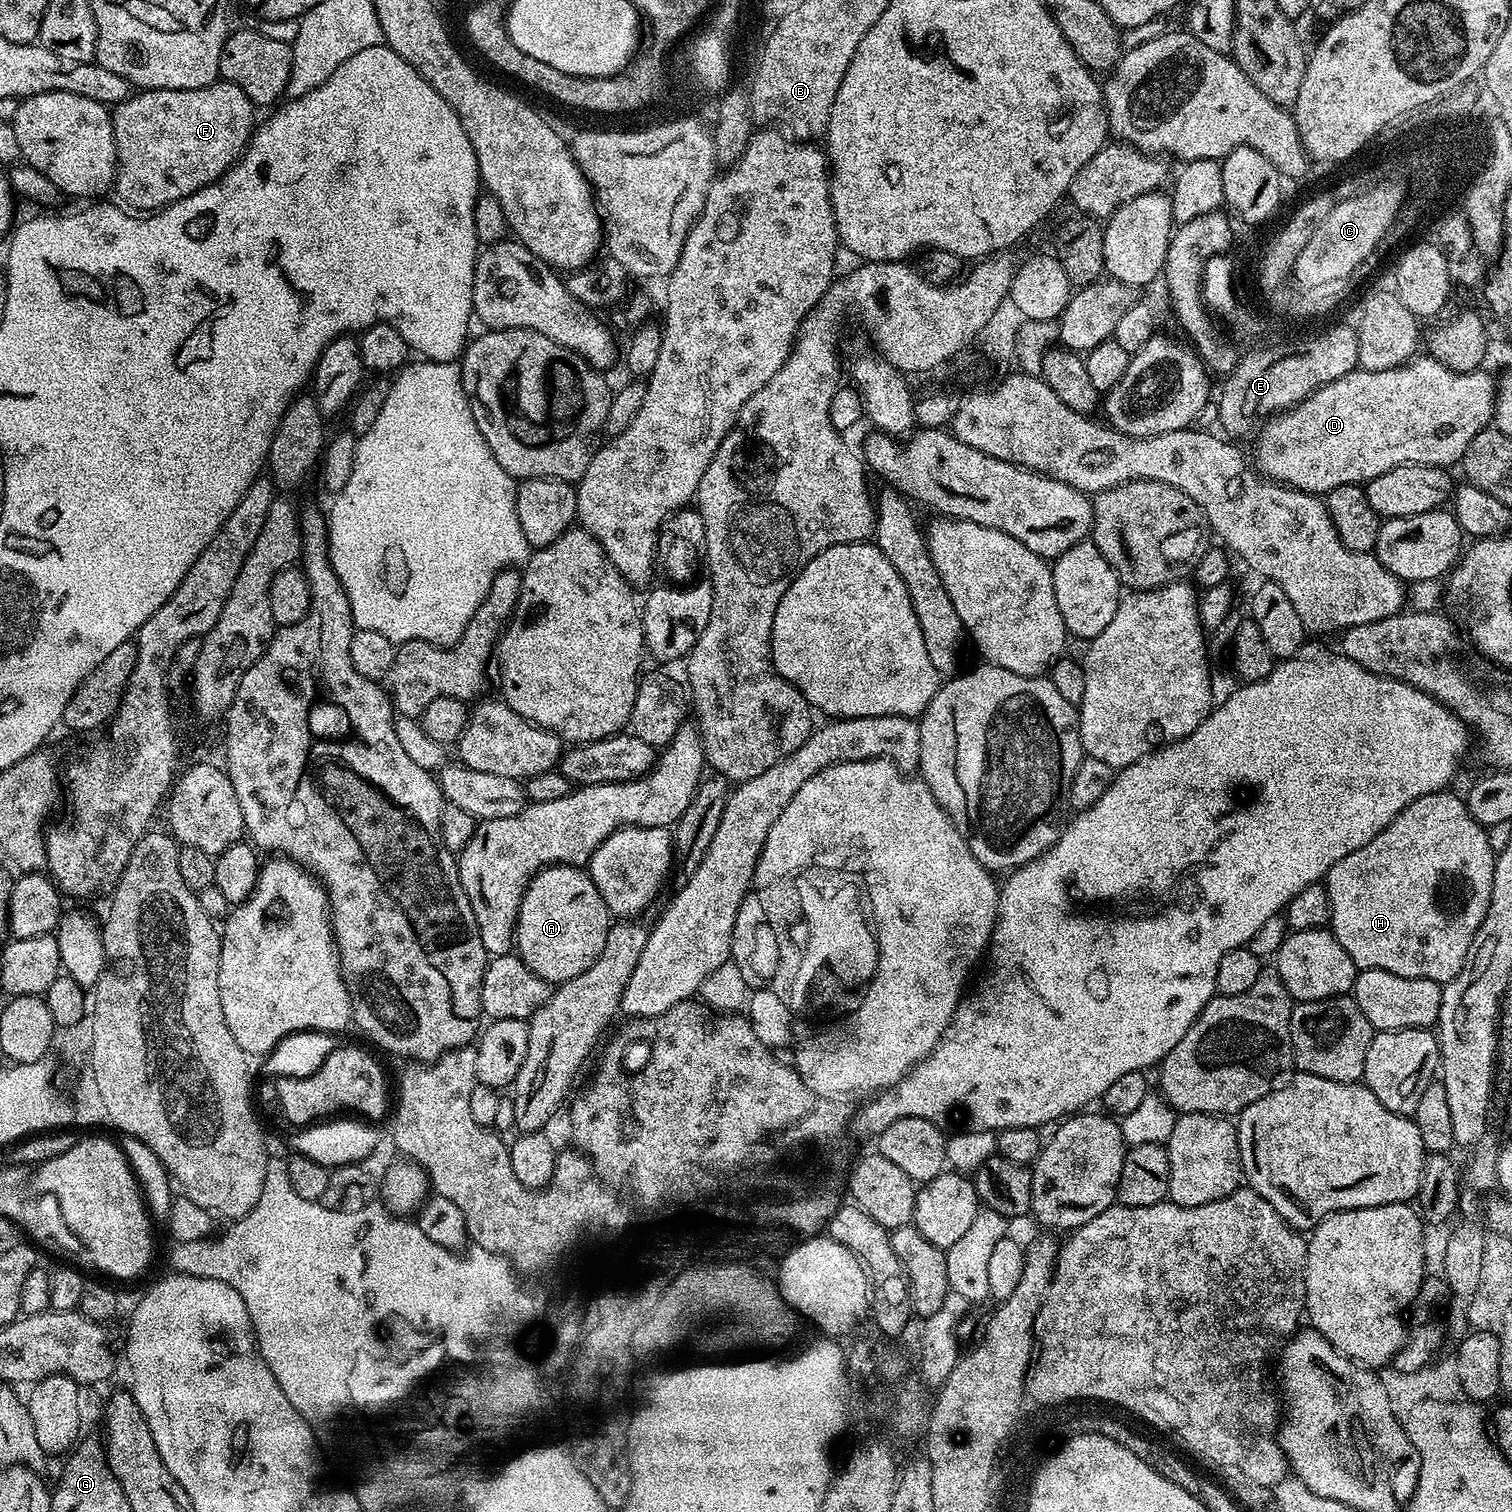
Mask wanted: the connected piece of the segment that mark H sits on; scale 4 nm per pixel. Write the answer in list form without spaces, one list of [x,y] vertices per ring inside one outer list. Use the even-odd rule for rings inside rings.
[[[1452,790],[1426,794],[1410,806],[1406,806],[1406,810],[1402,810],[1402,814],[1398,814],[1398,818],[1394,818],[1394,822],[1390,822],[1390,826],[1386,826],[1386,830],[1374,834],[1374,838],[1370,838],[1370,842],[1366,842],[1366,846],[1354,850],[1354,854],[1346,854],[1346,858],[1342,858],[1342,862],[1334,862],[1334,866],[1328,871],[1326,877],[1330,910],[1332,911],[1330,931],[1338,938],[1342,950],[1346,950],[1346,954],[1350,954],[1357,969],[1390,970],[1390,974],[1402,974],[1402,978],[1426,978],[1430,982],[1438,982],[1441,986],[1449,984],[1468,960],[1468,951],[1474,942],[1474,934],[1486,918],[1486,910],[1490,906],[1492,887],[1494,886],[1496,858],[1497,853],[1490,846],[1484,825],[1472,817],[1467,803],[1461,797],[1459,800]]]

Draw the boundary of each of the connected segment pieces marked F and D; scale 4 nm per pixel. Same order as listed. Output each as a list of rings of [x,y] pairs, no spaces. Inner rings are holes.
[[[217,79],[215,84],[198,90],[162,90],[149,88],[115,105],[111,109],[116,139],[116,178],[114,192],[132,210],[162,210],[167,204],[178,202],[226,174],[244,155],[248,140],[257,123],[257,109],[252,100],[229,80]]]
[[[1420,354],[1409,360],[1408,363],[1390,370],[1378,370],[1377,372],[1357,370],[1346,374],[1334,382],[1323,384],[1317,392],[1311,392],[1295,408],[1273,415],[1271,418],[1263,421],[1262,427],[1255,437],[1255,440],[1257,439],[1256,460],[1254,456],[1255,467],[1267,479],[1275,480],[1278,484],[1286,484],[1289,488],[1297,488],[1303,492],[1311,492],[1313,494],[1327,494],[1343,484],[1363,486],[1369,480],[1378,478],[1378,474],[1386,474],[1386,470],[1394,470],[1394,466],[1402,466],[1403,464],[1434,464],[1437,468],[1451,469],[1451,464],[1459,465],[1463,461],[1470,442],[1474,442],[1474,438],[1478,433],[1493,423],[1496,411],[1497,381],[1494,379],[1494,376],[1492,380],[1491,374],[1484,371],[1455,372],[1446,366],[1442,366],[1442,362],[1438,362],[1434,357]]]

